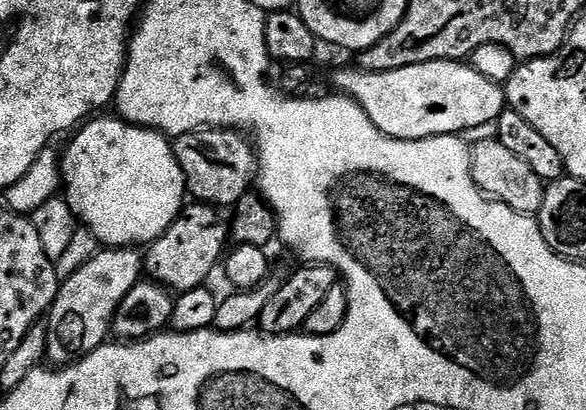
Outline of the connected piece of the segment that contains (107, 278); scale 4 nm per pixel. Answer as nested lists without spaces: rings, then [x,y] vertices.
[[[114,246],[98,249],[97,254],[91,256],[91,260],[87,260],[87,264],[83,264],[83,268],[79,268],[79,272],[64,279],[58,285],[57,298],[53,301],[53,307],[50,308],[47,315],[46,355],[48,361],[54,367],[60,368],[69,365],[70,362],[76,362],[78,358],[84,358],[91,351],[106,345],[108,338],[105,337],[110,337],[113,317],[119,304],[123,304],[123,296],[127,296],[127,292],[131,292],[131,288],[135,288],[135,284],[142,281],[142,278],[142,251],[132,246]]]

